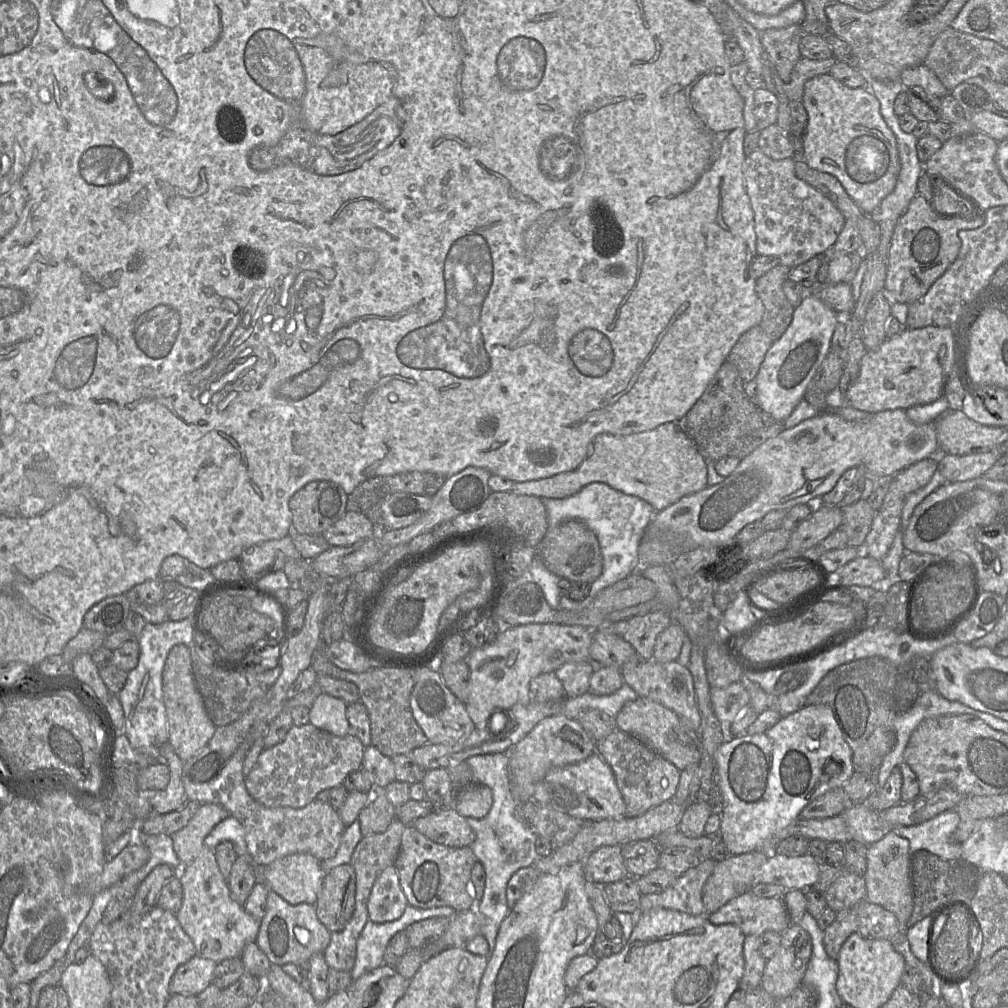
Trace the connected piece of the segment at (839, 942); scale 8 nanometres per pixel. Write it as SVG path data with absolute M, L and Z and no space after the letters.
M858 906L837 912L834 922L824 930L823 945L827 955L837 960L847 938L858 932Z

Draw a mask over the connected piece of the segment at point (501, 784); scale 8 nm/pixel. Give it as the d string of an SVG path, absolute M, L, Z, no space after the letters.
M505 753L480 754L473 755L465 761L471 768L476 783L489 787L493 797L492 806L485 817L466 818L476 835L470 847L485 871L484 895L477 907L477 913L481 915L480 934L487 940L489 946L486 955L488 962L494 952L499 927L510 910L506 899L509 879L517 870L533 865L541 857L535 850L537 835L515 817L515 810L520 801L512 791L507 755Z

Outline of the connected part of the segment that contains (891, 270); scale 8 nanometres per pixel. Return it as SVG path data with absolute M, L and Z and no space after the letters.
M917 194L910 202L907 211L899 218L893 231L892 240L887 259L887 271L884 290L892 301L910 304L924 296L933 283L941 277L950 265L955 261L961 248L961 240L958 236L960 230L972 230L981 227L985 222L984 213L980 213L969 202L965 203L968 215L944 216L935 211L931 202L922 195Z

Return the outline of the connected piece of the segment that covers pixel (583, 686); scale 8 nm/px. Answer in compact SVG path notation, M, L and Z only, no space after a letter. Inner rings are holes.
M588 660L566 663L555 671L561 681L566 698L581 696L589 691L593 669Z

